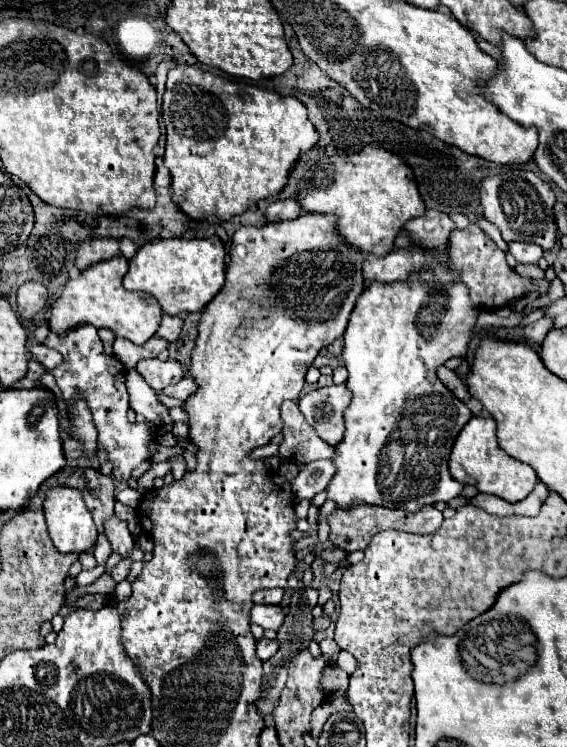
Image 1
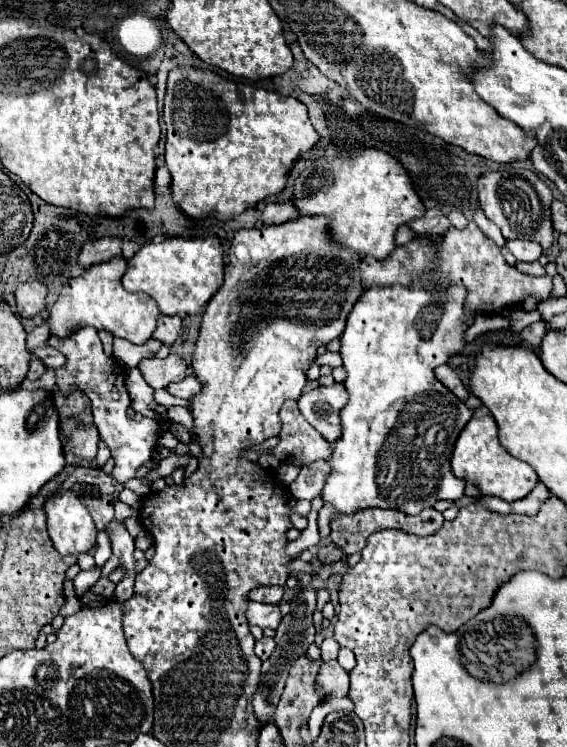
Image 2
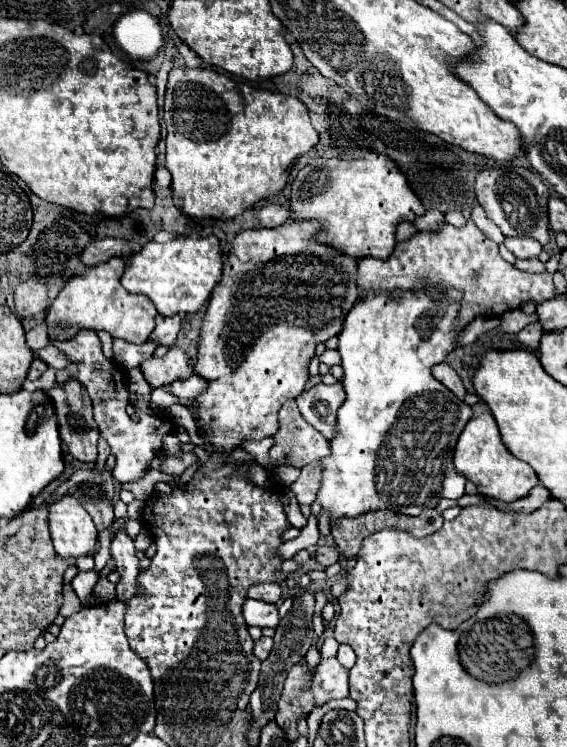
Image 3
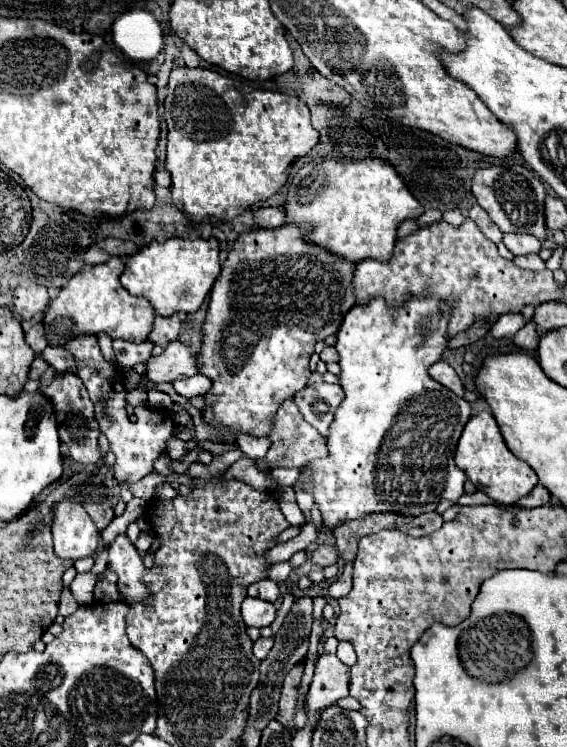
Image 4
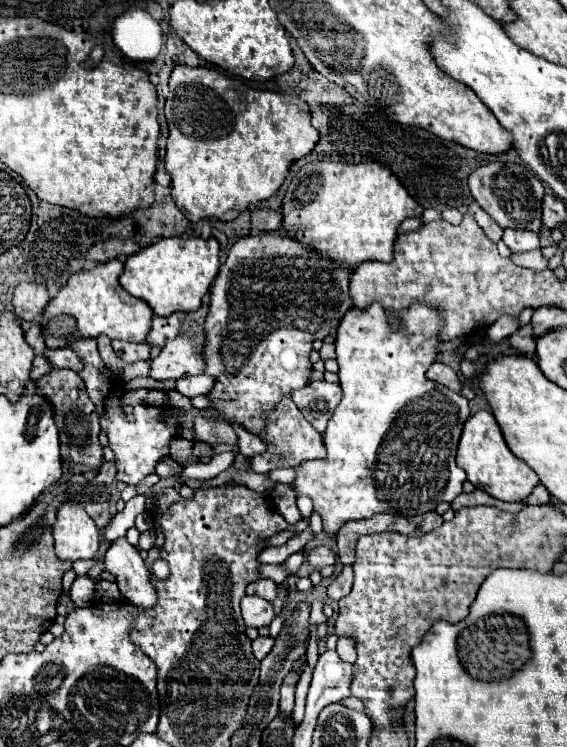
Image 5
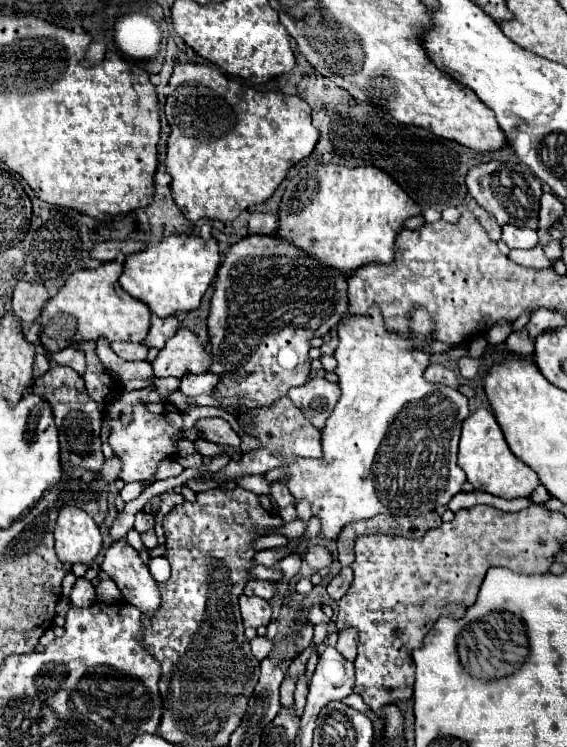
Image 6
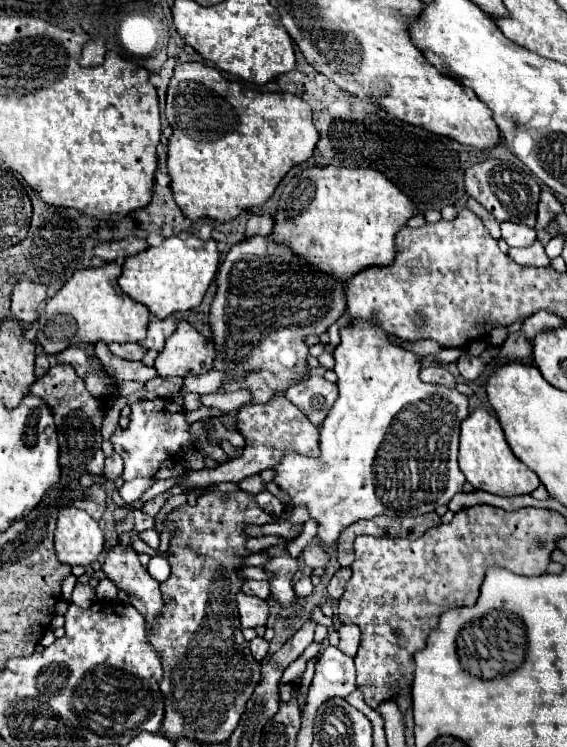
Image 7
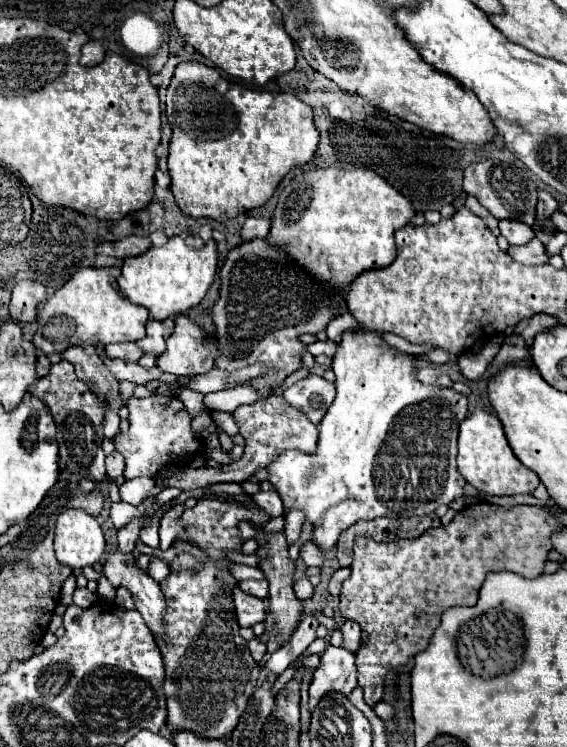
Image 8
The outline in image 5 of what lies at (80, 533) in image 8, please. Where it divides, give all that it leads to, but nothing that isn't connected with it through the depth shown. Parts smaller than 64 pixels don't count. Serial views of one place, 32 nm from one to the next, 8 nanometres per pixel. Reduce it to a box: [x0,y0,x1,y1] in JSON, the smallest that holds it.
[52,504,100,560]

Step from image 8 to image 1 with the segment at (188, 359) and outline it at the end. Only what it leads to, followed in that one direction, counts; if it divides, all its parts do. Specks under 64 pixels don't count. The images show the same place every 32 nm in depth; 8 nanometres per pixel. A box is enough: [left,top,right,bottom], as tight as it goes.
[136,358,184,390]

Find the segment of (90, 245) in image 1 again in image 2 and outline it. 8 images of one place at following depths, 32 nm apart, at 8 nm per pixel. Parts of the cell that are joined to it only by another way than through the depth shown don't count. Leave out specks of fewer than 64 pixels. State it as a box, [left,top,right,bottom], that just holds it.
[80,238,122,268]

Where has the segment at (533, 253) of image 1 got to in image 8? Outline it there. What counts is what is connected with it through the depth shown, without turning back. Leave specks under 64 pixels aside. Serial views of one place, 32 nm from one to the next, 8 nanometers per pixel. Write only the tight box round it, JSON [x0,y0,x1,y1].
[500,220,534,246]

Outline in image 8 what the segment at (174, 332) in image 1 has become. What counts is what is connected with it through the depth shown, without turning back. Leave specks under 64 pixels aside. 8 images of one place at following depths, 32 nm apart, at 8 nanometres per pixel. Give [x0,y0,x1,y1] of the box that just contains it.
[136,318,174,356]

